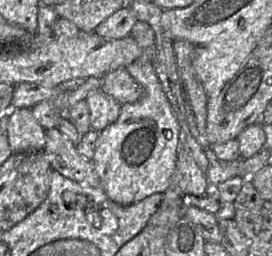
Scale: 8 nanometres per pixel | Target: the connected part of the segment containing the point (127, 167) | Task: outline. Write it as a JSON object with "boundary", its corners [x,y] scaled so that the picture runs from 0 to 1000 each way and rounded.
{"boundary":[[[566,188],[533,195],[518,223],[467,258],[482,297],[526,344],[526,375],[504,398],[445,410],[434,465],[360,523],[338,621],[386,758],[404,781],[449,805],[478,805],[563,758],[607,750],[651,645],[658,484],[570,281]]]}

